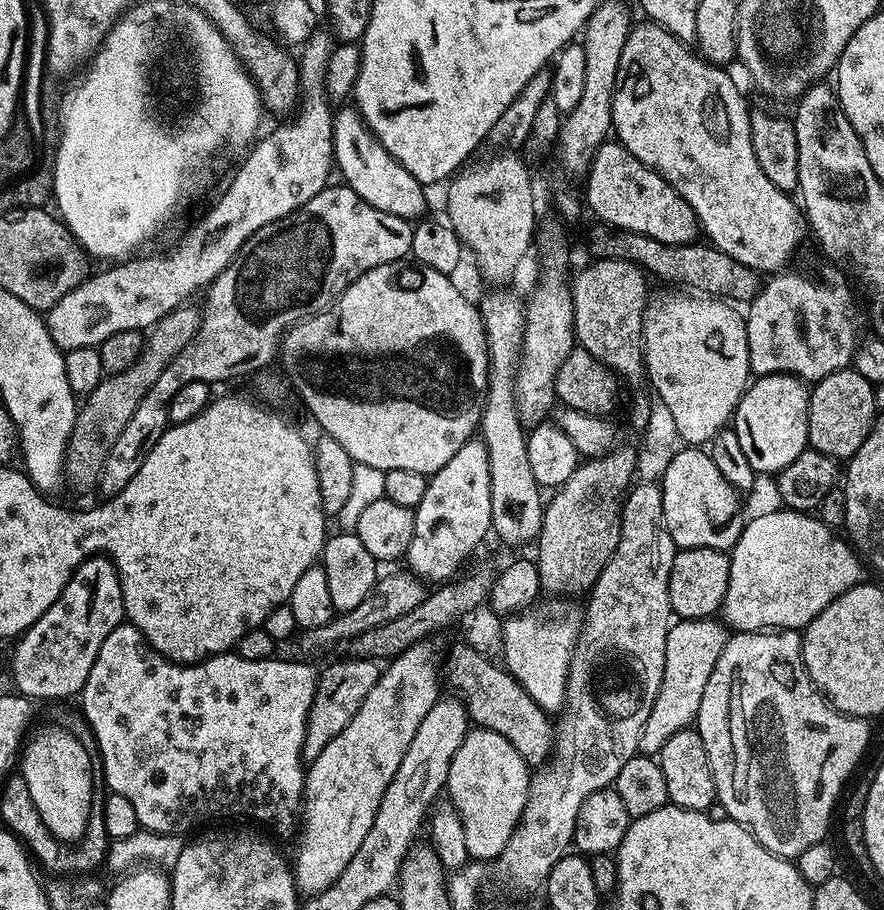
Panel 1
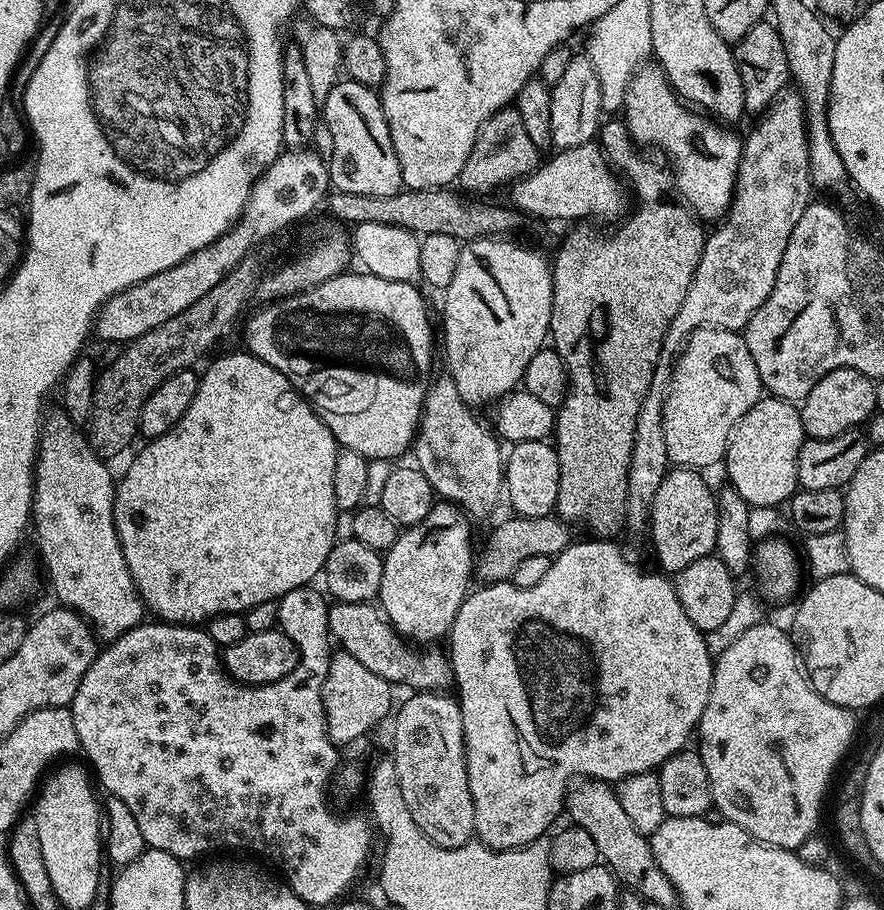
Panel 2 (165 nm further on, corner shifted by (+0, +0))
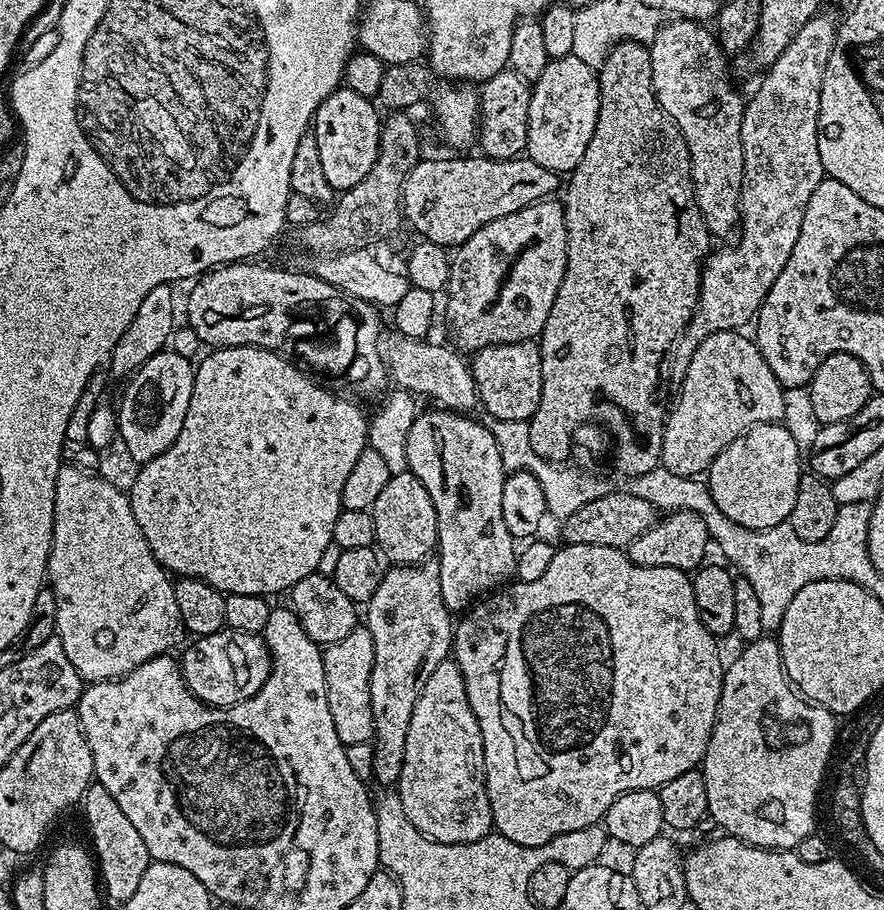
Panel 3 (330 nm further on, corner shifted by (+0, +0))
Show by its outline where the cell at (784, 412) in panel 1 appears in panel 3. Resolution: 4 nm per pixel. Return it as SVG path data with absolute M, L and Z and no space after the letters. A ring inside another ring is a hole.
M783 423L755 424L747 428L708 467L706 483L718 510L738 522L738 526L747 528L769 528L785 523L790 510L794 510L794 498L798 494L802 475L800 457L802 451Z

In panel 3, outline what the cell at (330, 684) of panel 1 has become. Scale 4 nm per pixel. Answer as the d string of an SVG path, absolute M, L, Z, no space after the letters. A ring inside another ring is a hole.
M358 626L346 638L327 645L323 649L324 669L326 670L326 698L330 698L330 714L334 717L334 730L338 730L338 738L345 744L369 742L374 737L374 710L370 706L370 674L374 670L374 638L367 627Z

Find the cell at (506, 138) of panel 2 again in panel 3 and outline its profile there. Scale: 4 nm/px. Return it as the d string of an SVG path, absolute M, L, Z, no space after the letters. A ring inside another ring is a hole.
M505 70L494 74L494 78L483 81L479 93L479 151L491 160L515 160L527 149L528 115L532 84L526 78Z

